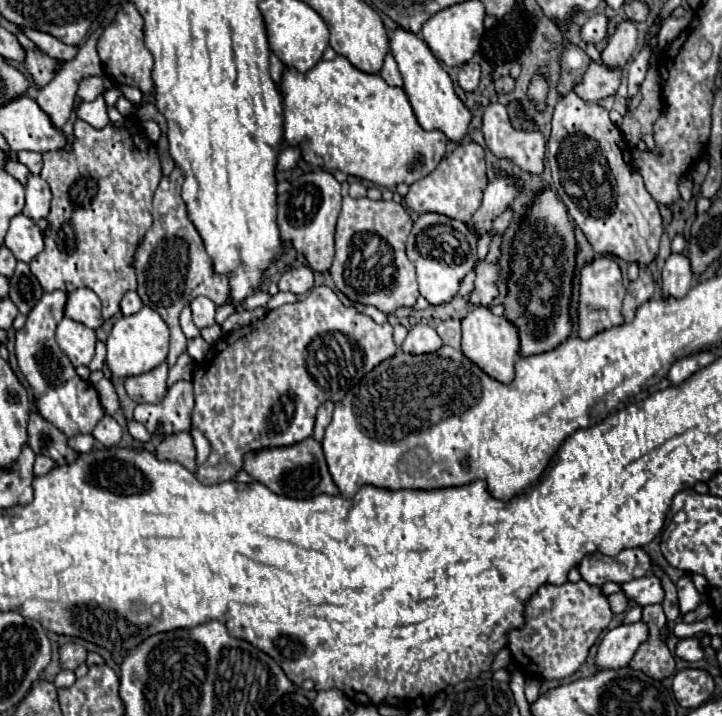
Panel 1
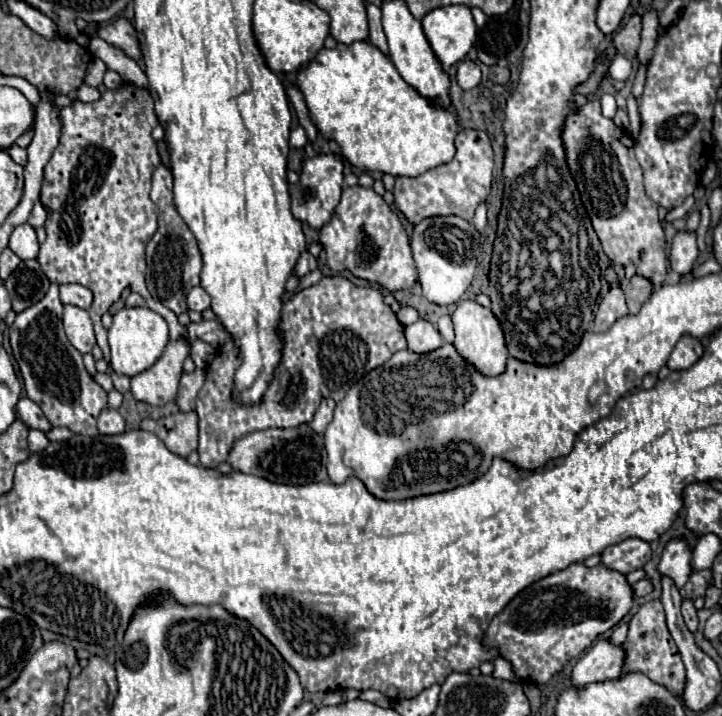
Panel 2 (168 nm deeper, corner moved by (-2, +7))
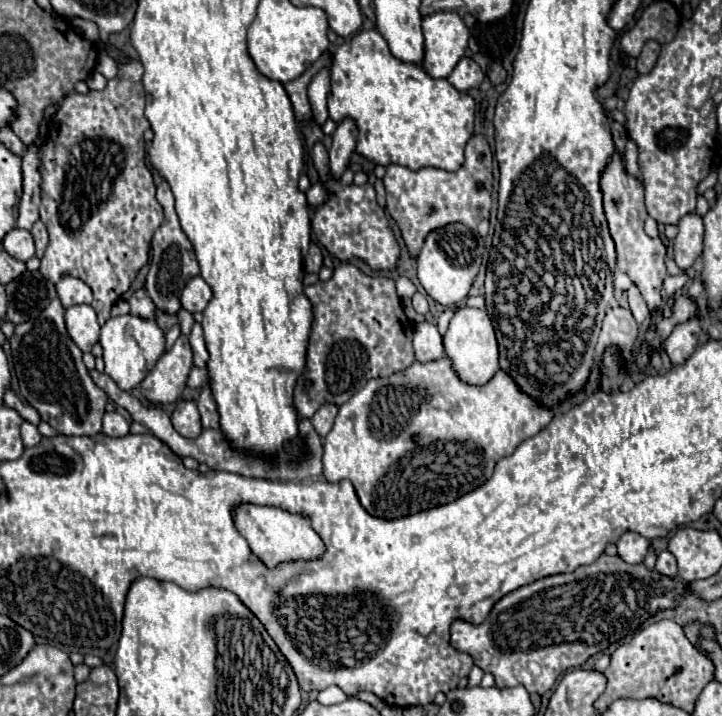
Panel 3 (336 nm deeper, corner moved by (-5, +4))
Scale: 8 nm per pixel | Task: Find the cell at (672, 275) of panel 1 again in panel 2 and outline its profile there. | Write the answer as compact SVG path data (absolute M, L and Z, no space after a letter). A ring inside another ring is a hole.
M681 230L673 236L673 244L671 244L671 254L669 254L669 262L671 262L671 270L677 272L679 276L689 274L695 260L697 260L697 234L695 232L687 232Z

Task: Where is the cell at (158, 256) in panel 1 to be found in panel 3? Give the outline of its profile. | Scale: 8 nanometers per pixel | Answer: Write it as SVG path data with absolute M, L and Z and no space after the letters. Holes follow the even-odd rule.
M162 181L158 185L156 199L164 207L164 221L152 239L152 261L150 261L150 271L146 277L146 291L160 311L170 313L170 315L178 315L178 311L182 309L182 305L180 305L182 287L186 287L186 283L192 277L200 275L200 269L198 269L198 261L194 255L194 245L190 243L190 239L186 237L186 233L182 231L182 227L178 223L178 217L174 211L174 197L172 197L170 185L166 181Z

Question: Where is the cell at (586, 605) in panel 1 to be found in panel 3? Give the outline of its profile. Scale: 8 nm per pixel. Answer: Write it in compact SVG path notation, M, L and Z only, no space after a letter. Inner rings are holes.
M600 555L598 561L574 573L538 579L502 597L480 625L454 621L450 643L474 657L474 663L492 673L496 687L524 685L528 693L546 693L570 667L580 667L594 653L636 631L658 609L674 607L684 581L668 579L640 565L628 565L618 555Z

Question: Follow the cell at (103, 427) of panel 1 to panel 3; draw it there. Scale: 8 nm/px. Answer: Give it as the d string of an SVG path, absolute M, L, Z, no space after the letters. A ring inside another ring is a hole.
M106 413L104 421L102 421L102 433L110 435L110 437L124 437L128 433L130 425L128 421L120 415L120 413Z

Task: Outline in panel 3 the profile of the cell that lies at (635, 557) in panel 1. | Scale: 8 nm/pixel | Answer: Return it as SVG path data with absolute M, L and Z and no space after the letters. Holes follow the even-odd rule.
M624 533L618 543L618 557L626 563L642 563L644 557L648 555L648 547L650 547L650 541L644 539L642 535L638 533Z

